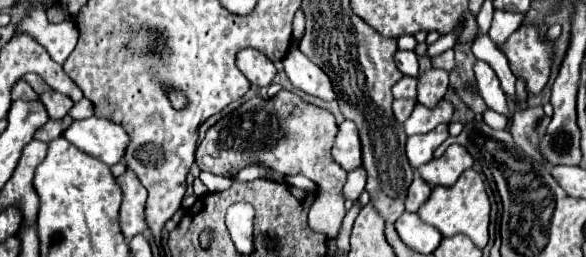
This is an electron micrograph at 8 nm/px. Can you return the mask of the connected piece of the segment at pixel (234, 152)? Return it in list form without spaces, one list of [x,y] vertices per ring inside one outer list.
[[[281,90],[269,100],[255,96],[207,130],[195,154],[197,166],[201,170],[231,178],[241,168],[261,162],[283,176],[303,174],[311,178],[319,187],[319,192],[309,210],[308,225],[315,232],[337,238],[345,218],[341,188],[347,178],[347,172],[333,158],[329,158],[337,130],[335,116],[329,110],[307,104],[289,90]]]

